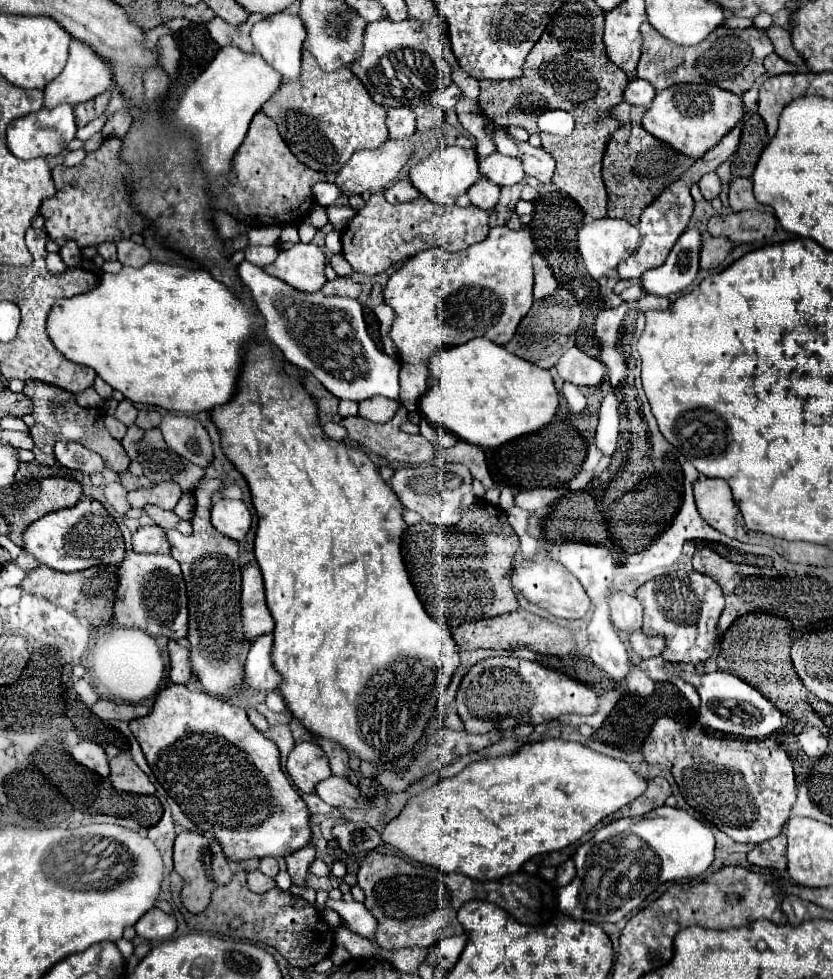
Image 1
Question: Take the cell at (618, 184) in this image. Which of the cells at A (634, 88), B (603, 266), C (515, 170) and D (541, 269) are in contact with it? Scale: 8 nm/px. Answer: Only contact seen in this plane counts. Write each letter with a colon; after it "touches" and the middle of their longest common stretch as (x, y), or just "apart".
A: touches (634, 104)
B: touches (623, 220)
C: apart
D: apart

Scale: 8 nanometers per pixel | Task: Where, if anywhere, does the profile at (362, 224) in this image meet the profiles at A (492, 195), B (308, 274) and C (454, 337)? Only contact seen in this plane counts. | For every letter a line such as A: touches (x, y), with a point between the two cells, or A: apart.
A: touches (479, 207)
B: apart
C: touches (448, 250)

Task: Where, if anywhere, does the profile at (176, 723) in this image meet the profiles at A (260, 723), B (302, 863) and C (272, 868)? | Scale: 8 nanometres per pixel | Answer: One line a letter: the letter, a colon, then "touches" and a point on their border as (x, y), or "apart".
A: touches (251, 722)
B: touches (298, 850)
C: touches (267, 857)

